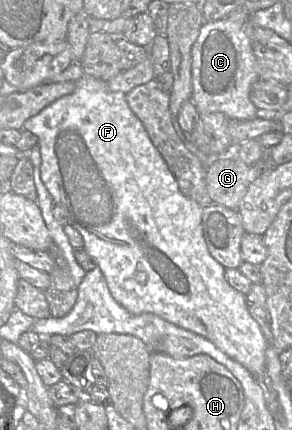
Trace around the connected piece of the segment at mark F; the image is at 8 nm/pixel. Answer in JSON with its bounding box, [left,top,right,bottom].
[23,75,269,377]

